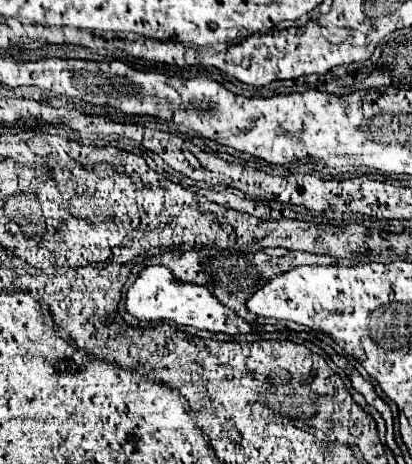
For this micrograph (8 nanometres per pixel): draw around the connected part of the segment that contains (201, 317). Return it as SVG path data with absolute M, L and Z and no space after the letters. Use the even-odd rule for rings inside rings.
M147 266L137 280L129 286L125 298L125 310L137 320L173 320L181 326L193 326L207 332L225 332L225 334L248 334L249 323L235 316L233 310L225 308L209 288L197 284L179 284L171 276L171 270L165 266Z

